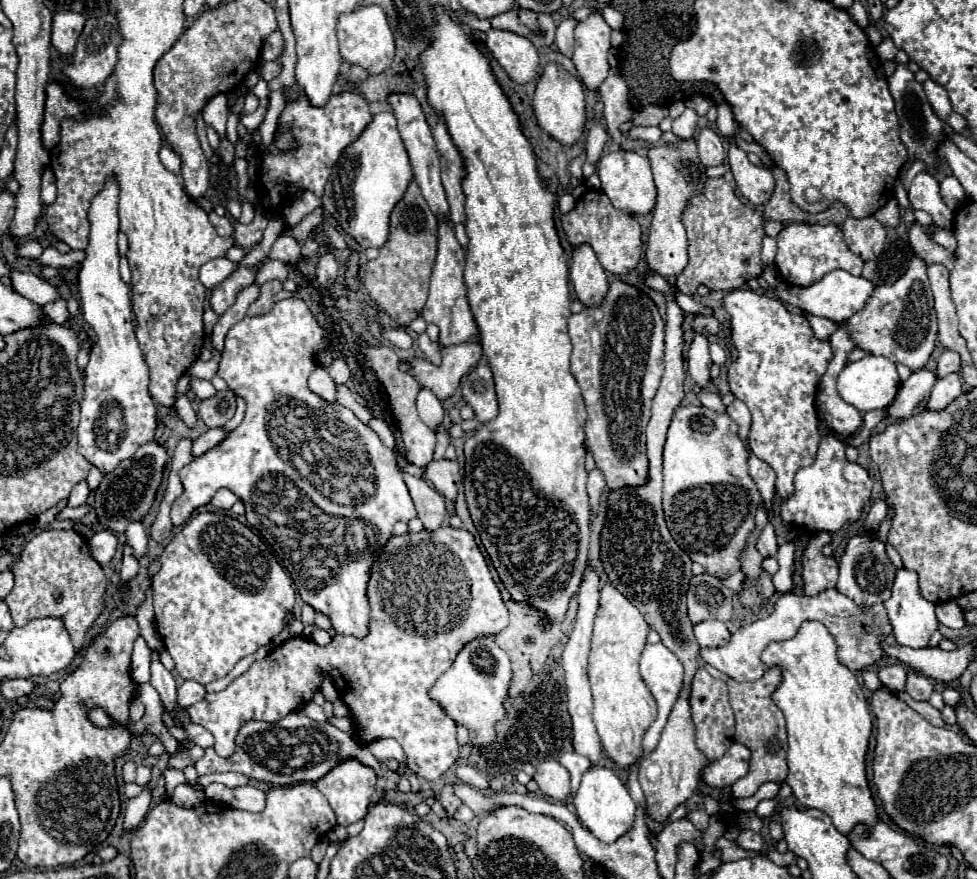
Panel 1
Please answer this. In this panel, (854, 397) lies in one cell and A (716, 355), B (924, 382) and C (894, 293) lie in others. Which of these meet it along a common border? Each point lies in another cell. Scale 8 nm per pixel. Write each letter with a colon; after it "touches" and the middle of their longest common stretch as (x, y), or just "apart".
A: apart
B: touches (897, 392)
C: touches (884, 356)

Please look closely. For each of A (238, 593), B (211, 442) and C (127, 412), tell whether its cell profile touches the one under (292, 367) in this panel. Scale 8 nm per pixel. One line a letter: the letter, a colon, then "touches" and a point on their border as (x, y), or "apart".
A: touches (275, 557)
B: touches (212, 447)
C: apart

